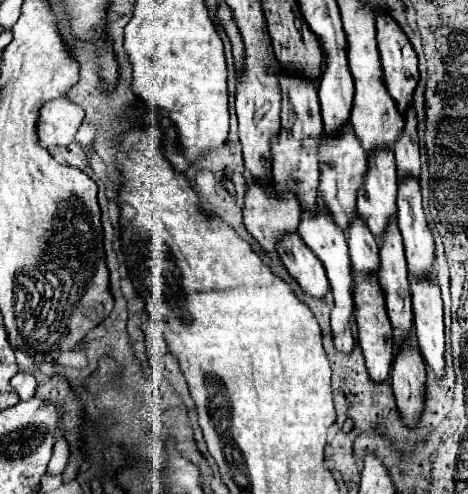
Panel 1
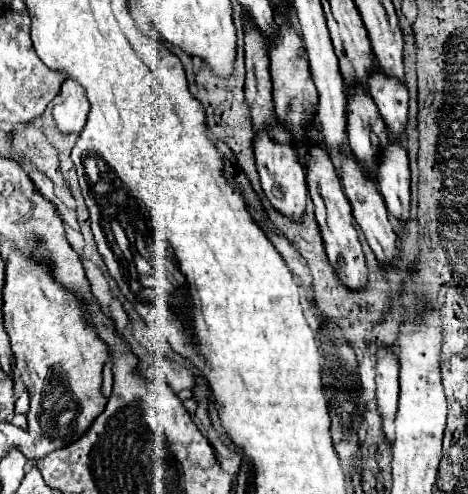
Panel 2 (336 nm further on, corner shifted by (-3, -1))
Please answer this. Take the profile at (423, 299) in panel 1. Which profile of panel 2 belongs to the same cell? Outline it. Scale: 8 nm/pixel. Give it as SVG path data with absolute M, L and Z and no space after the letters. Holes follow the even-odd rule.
M390 142L386 150L382 150L382 162L378 166L380 194L386 202L388 212L398 224L410 222L410 168L408 156L402 144Z

